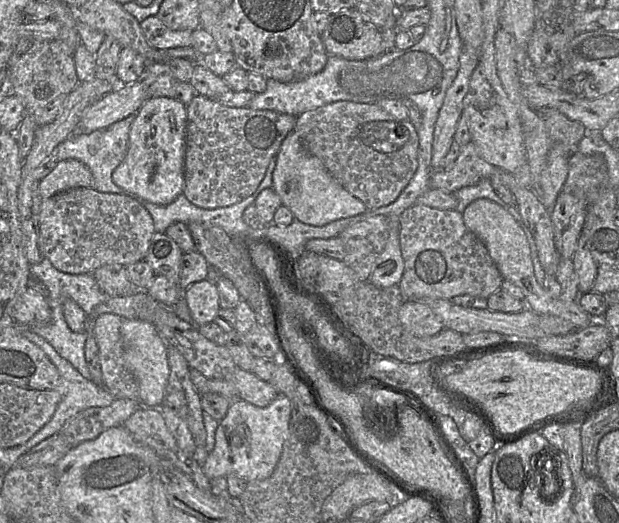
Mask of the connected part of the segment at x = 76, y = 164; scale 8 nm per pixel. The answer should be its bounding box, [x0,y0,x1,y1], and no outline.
[38,160,94,199]

